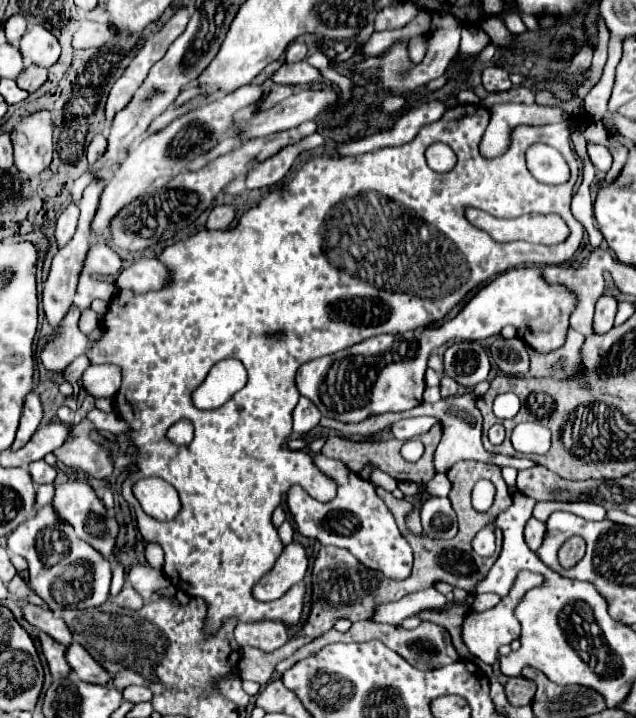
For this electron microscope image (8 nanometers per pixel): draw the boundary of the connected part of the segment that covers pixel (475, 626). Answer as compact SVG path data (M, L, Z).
M521 572L521 574L517 576L515 586L511 588L509 596L501 598L501 602L499 602L495 608L485 610L485 612L469 612L469 614L467 614L467 618L465 618L465 622L463 622L463 640L465 640L465 644L467 644L467 648L469 648L469 652L471 652L473 656L481 658L481 660L487 662L487 664L495 664L495 662L497 662L497 656L499 656L497 650L499 650L499 646L511 644L511 642L517 640L519 634L521 634L521 624L519 624L519 620L515 618L515 608L517 608L517 604L521 602L521 598L523 598L523 594L525 594L527 590L541 586L543 580L545 580L545 578L543 578L541 574Z

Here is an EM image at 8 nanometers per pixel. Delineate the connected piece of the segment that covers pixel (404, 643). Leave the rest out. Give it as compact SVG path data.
M363 620L363 622L355 622L355 624L349 628L349 632L345 632L345 634L341 634L341 632L337 632L337 630L329 630L329 632L325 632L321 638L317 638L317 640L305 644L305 646L299 648L293 656L289 656L289 658L285 658L283 662L279 662L277 672L283 674L283 672L289 670L293 664L297 664L297 662L303 660L303 658L309 658L309 656L317 654L323 646L327 646L327 644L331 644L331 642L369 642L369 640L381 640L387 648L391 648L391 650L395 650L397 654L401 654L411 666L415 666L415 668L419 668L419 670L435 670L435 668L441 668L441 666L445 666L445 664L451 664L451 662L457 662L457 660L459 660L459 656L457 656L453 644L451 644L451 636L449 636L449 632L447 632L443 626L437 626L437 624L433 624L433 622L421 622L419 628L415 628L415 630L405 630L403 626L389 626L389 624L377 624L377 622L371 622L371 620Z

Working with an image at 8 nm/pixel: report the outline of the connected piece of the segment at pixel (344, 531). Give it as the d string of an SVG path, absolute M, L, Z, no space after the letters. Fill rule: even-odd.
M319 453L314 456L315 465L325 474L333 476L339 484L337 496L331 502L317 502L307 496L303 488L293 486L287 496L287 506L293 514L295 526L303 536L315 538L321 544L333 544L339 548L347 548L363 566L381 572L387 578L401 580L411 574L413 552L407 540L401 536L391 512L383 504L383 500L375 494L375 486L369 480L363 480L359 474L351 472L339 460L329 460Z

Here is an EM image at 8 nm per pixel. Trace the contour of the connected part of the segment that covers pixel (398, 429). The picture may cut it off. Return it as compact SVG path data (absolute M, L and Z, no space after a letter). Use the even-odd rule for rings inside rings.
M419 416L419 418L407 418L407 420L399 420L393 424L393 436L399 438L399 440L411 440L411 438L417 438L425 432L429 432L429 428L437 424L435 418L431 416Z

